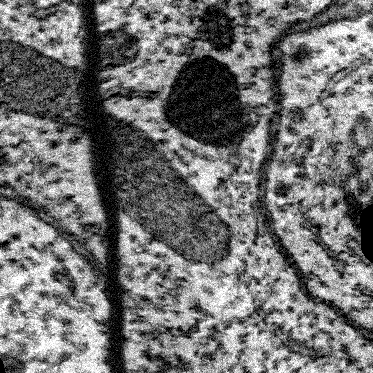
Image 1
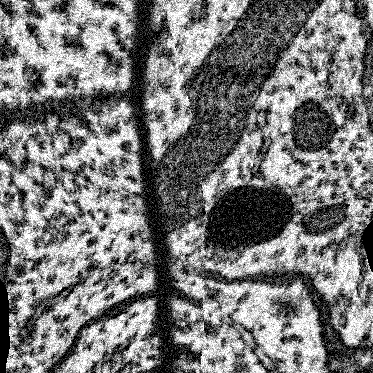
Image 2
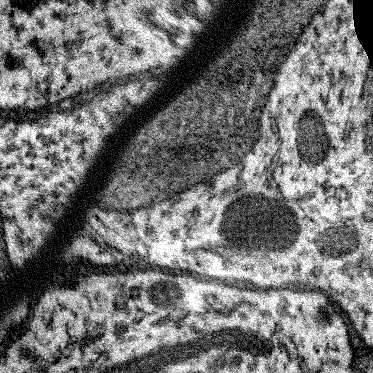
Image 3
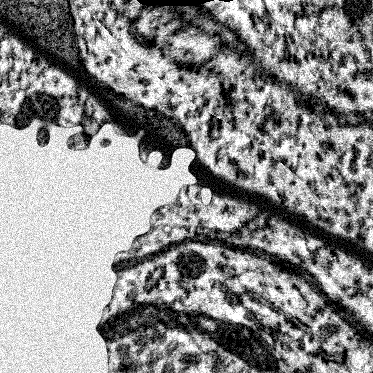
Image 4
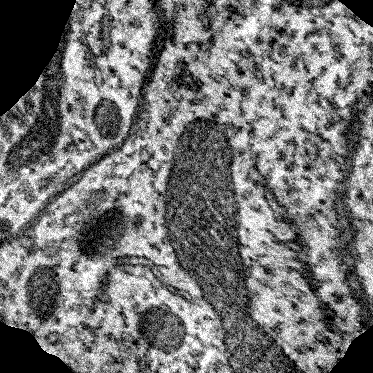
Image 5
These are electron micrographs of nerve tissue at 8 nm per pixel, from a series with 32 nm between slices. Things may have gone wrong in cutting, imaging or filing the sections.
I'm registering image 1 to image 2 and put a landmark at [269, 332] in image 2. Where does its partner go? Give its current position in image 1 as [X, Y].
[329, 61]

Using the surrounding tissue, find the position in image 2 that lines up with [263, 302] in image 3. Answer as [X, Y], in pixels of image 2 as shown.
[224, 290]

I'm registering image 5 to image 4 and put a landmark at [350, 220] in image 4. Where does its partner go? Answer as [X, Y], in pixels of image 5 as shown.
[279, 43]

